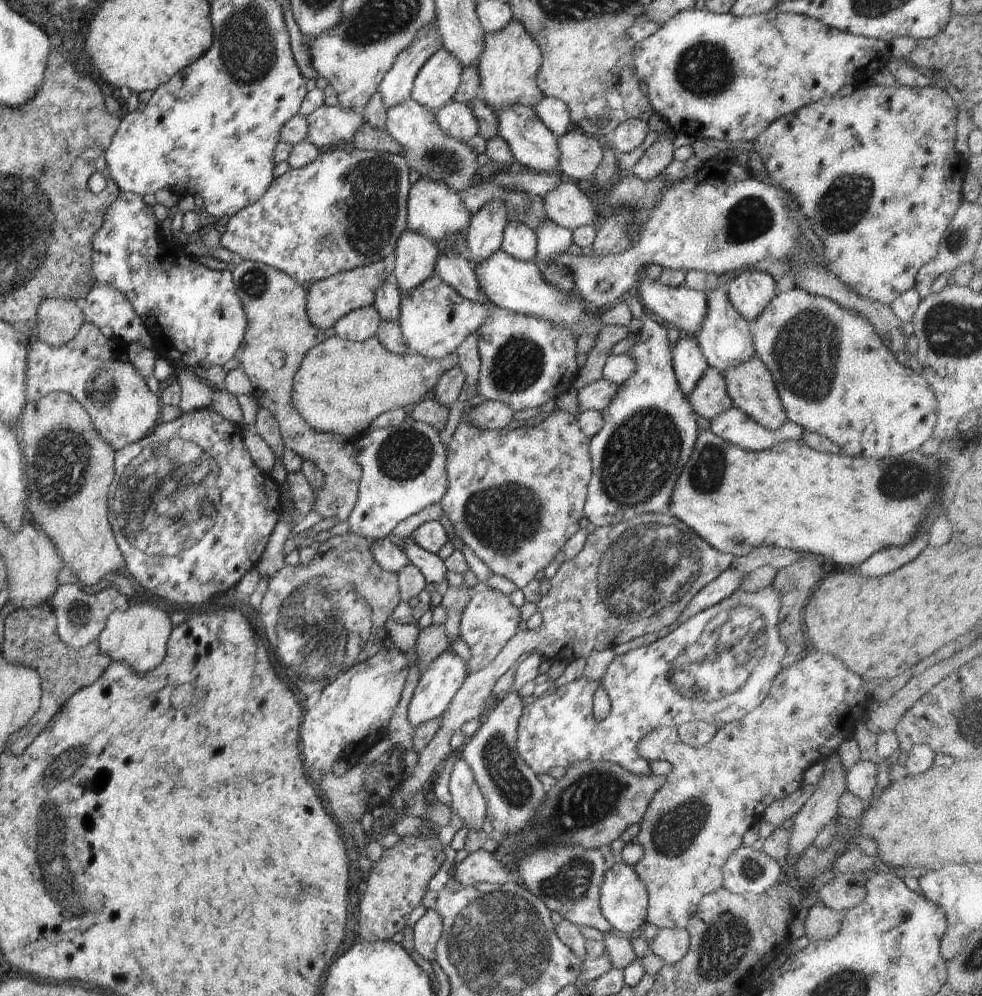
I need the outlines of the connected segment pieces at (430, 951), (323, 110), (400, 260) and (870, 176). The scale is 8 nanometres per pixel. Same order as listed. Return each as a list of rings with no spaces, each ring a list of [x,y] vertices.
[[[434,909],[427,910],[424,916],[414,924],[412,927],[414,946],[422,958],[430,962],[437,961],[435,948],[437,947],[437,942],[440,940],[442,933],[443,920]]]
[[[319,106],[307,116],[308,134],[305,140],[318,148],[352,140],[364,122],[362,112],[353,109]]]
[[[407,226],[397,240],[391,270],[392,278],[402,295],[435,274],[438,252],[433,240]]]
[[[936,82],[927,87],[909,87],[899,84],[891,87],[882,85],[856,87],[855,92],[849,96],[826,96],[818,102],[810,103],[796,112],[775,120],[754,140],[755,151],[762,158],[770,179],[790,192],[799,209],[802,210],[802,214],[813,225],[815,234],[822,240],[824,254],[819,257],[819,260],[825,262],[824,268],[840,279],[844,287],[865,299],[890,307],[902,293],[914,289],[918,271],[937,257],[939,244],[945,236],[947,226],[964,200],[962,181],[966,163],[955,147],[957,114],[960,110],[954,103],[944,86]]]

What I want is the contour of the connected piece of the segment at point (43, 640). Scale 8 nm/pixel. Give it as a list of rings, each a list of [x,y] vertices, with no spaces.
[[[51,605],[18,609],[6,617],[1,655],[11,665],[24,665],[25,668],[34,669],[41,680],[42,694],[39,709],[28,724],[8,739],[8,752],[14,756],[22,756],[68,699],[80,689],[94,684],[112,662],[110,657],[102,654],[97,640],[79,649],[66,646],[58,636],[57,618]]]

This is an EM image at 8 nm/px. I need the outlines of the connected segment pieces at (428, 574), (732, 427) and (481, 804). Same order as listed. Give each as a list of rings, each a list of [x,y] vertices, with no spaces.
[[[411,536],[401,537],[404,541],[404,554],[410,563],[419,568],[426,582],[436,584],[438,589],[446,585],[447,568],[444,561],[437,555],[424,550],[419,544],[412,542]]]
[[[730,407],[715,416],[709,428],[716,436],[745,451],[760,452],[784,441],[802,441],[805,430],[794,421],[786,421],[778,430],[768,430],[738,407]]]
[[[462,758],[453,765],[449,792],[452,796],[452,806],[463,820],[462,826],[470,826],[470,830],[480,830],[487,818],[485,798],[480,792],[472,769]]]

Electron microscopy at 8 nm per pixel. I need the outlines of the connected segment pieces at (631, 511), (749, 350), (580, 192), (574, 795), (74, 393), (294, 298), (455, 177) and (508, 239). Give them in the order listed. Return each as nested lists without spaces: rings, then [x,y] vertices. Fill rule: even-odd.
[[[648,314],[644,319],[642,319],[643,325],[637,335],[637,342],[634,344],[631,350],[629,350],[624,355],[629,355],[635,360],[636,368],[633,375],[627,378],[623,383],[619,385],[617,393],[613,396],[613,399],[608,403],[608,406],[601,410],[600,413],[603,418],[602,430],[595,434],[589,444],[589,453],[591,456],[591,477],[587,486],[587,497],[585,500],[585,505],[583,508],[583,513],[585,517],[597,527],[603,527],[613,524],[618,524],[619,522],[625,521],[626,519],[632,518],[637,514],[646,513],[664,513],[668,512],[671,494],[686,460],[688,460],[690,454],[692,454],[692,449],[696,444],[698,435],[700,434],[700,429],[698,429],[697,412],[691,407],[685,394],[680,390],[680,385],[678,384],[677,378],[675,377],[673,360],[670,351],[670,342],[666,337],[667,331],[664,329],[659,320],[654,318],[652,315]]]
[[[726,284],[721,287],[708,289],[705,293],[708,301],[708,308],[700,330],[694,336],[698,341],[703,357],[708,361],[710,367],[722,372],[724,369],[742,364],[755,355],[753,334],[748,322],[729,301]]]
[[[564,178],[542,198],[547,218],[571,231],[584,225],[594,225],[598,220],[594,211],[597,201],[591,200],[584,187],[574,180]]]
[[[608,761],[578,762],[550,786],[542,804],[536,809],[529,829],[502,835],[493,852],[494,858],[512,870],[519,857],[529,851],[548,851],[550,846],[598,849],[610,846],[632,824],[638,824],[646,814],[657,790],[666,782],[664,775],[640,776],[624,770],[623,766]]]
[[[84,323],[78,334],[64,346],[52,348],[46,343],[33,340],[27,351],[26,396],[28,402],[37,401],[52,391],[69,394],[88,412],[102,438],[115,450],[142,440],[158,422],[162,404],[160,397],[153,394],[139,371],[126,360],[127,342],[114,337],[107,339],[99,328]]]
[[[243,261],[232,274],[235,289],[244,306],[247,320],[243,340],[244,351],[239,364],[252,383],[251,395],[256,399],[258,406],[265,407],[274,415],[279,424],[285,448],[295,452],[303,461],[314,463],[322,471],[323,487],[315,495],[313,510],[324,518],[330,516],[330,518],[339,518],[340,522],[346,522],[349,519],[349,513],[355,507],[361,478],[361,468],[353,459],[354,442],[357,438],[347,437],[340,433],[323,433],[314,430],[292,404],[293,380],[304,355],[311,348],[318,346],[318,343],[324,342],[326,338],[325,330],[312,326],[308,320],[306,312],[307,287],[290,278],[289,274],[258,261]]]
[[[410,98],[387,109],[385,130],[407,152],[405,158],[410,168],[415,168],[423,179],[442,181],[454,192],[474,184],[477,155],[466,143],[446,136],[438,126],[434,112]]]
[[[508,221],[503,232],[501,249],[521,261],[532,261],[537,256],[537,236],[520,221]]]

